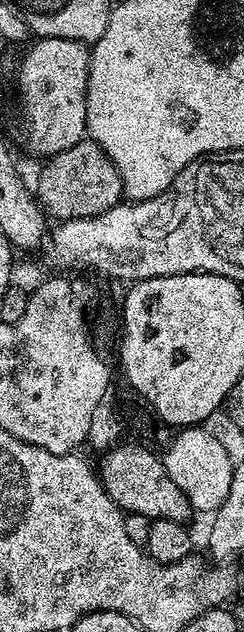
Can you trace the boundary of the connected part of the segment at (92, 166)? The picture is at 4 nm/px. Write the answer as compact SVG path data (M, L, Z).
M86 139L67 151L59 151L44 162L35 184L35 196L41 208L58 222L97 217L103 211L122 204L125 184L115 163L99 143Z

